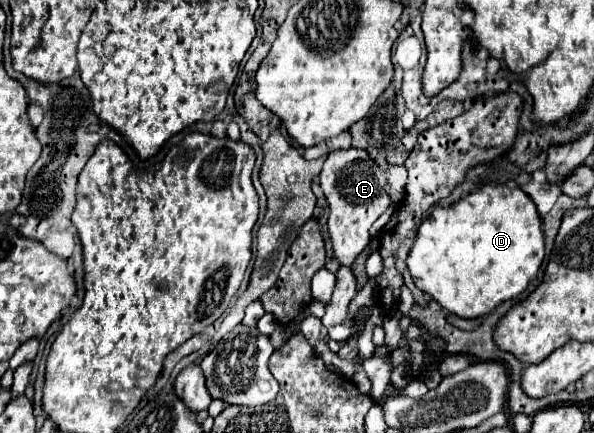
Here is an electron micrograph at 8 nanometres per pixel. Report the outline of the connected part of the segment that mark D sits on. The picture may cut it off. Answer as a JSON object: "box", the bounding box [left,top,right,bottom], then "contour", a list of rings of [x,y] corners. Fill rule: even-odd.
{"box":[408,183,544,319],"contour":[[[488,183],[450,207],[436,207],[420,225],[414,247],[408,255],[408,269],[416,287],[438,301],[446,311],[476,319],[492,313],[502,301],[518,297],[538,275],[544,261],[542,219],[534,201],[512,183]]]}

